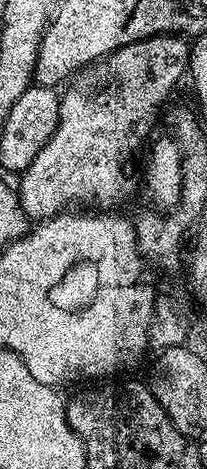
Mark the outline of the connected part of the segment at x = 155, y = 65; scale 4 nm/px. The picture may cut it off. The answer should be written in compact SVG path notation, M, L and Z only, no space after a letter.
M166 35L163 37L148 37L142 41L135 43L127 43L123 47L119 47L114 53L108 53L101 60L93 62L84 70L83 75L76 78L77 86L63 93L61 102L59 103L59 123L57 130L51 135L51 139L43 147L43 151L39 151L39 155L35 155L35 159L25 168L24 173L20 174L20 181L16 188L18 203L22 207L30 222L40 223L46 221L48 217L57 217L61 213L72 210L74 207L89 207L94 201L97 207L104 207L106 210L113 211L121 205L133 192L137 189L137 152L141 149L141 144L145 140L150 140L149 132L153 129L153 124L157 121L157 108L164 103L169 97L169 92L180 83L189 71L189 51L191 45L184 36Z

